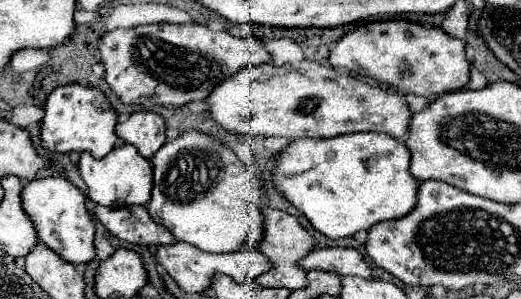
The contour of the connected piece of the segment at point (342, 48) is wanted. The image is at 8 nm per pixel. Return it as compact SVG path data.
M405 19L369 21L343 35L331 49L329 63L335 69L373 77L389 83L401 93L433 99L447 91L459 91L469 81L465 41L447 35L441 27L423 27Z

